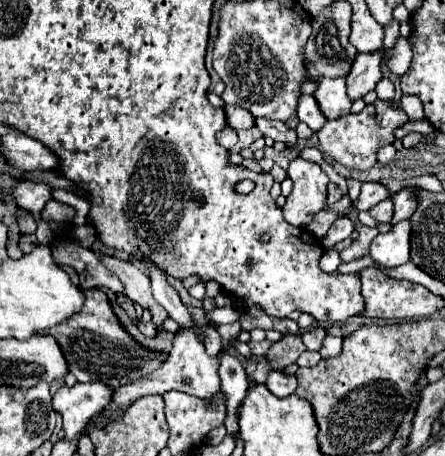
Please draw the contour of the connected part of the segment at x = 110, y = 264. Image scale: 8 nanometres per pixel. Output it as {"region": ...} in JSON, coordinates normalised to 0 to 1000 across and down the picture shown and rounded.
{"region":[[[234,561],[229,575],[234,575],[234,583],[243,592],[252,592],[270,610],[270,618],[279,618],[288,654],[297,662],[315,667],[324,680],[342,684],[342,706],[346,706],[351,724],[364,724],[364,711],[369,711],[369,702],[373,702],[378,689],[373,689],[373,680],[351,658],[342,658],[337,614],[297,575],[261,570],[252,561]]]}

